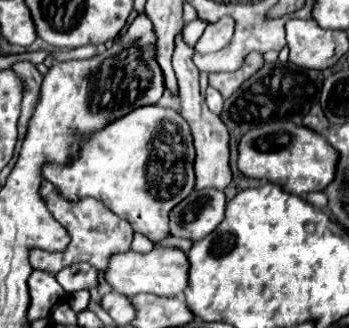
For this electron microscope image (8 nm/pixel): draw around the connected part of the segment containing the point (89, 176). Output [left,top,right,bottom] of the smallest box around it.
[43,106,195,244]

